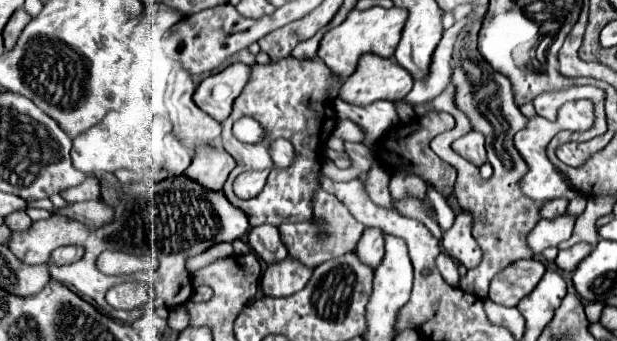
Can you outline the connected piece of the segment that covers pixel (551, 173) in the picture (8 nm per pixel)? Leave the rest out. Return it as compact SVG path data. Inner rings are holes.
M533 116L529 118L527 126L523 130L519 130L513 138L515 148L519 150L519 154L523 156L523 160L527 162L529 170L527 174L521 178L521 190L523 196L531 198L531 200L539 200L539 202L551 202L555 198L563 198L563 200L573 200L573 198L583 198L583 194L579 194L575 190L575 186L571 186L571 182L562 172L560 172L547 158L546 147L550 140L561 130L559 122L549 122L541 116Z

